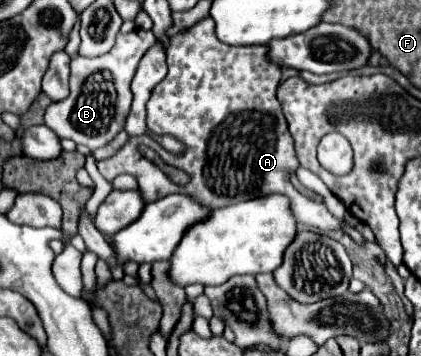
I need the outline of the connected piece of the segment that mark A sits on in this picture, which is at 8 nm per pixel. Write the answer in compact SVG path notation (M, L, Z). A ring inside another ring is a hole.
M211 17L199 21L189 29L189 33L179 33L173 35L167 47L167 65L169 73L167 77L157 83L151 91L151 99L147 101L147 129L153 135L171 135L177 141L185 145L183 153L169 153L163 149L151 135L139 135L139 137L129 137L129 141L111 157L101 159L97 163L99 173L111 183L117 175L129 173L137 179L139 191L143 195L145 203L163 199L171 193L181 193L191 199L195 199L201 207L207 209L217 209L217 207L227 207L231 203L271 195L271 193L283 193L291 201L291 213L295 219L319 227L319 229L341 229L339 221L327 211L323 203L315 203L303 193L299 193L289 177L297 171L299 161L293 149L293 139L289 135L285 117L281 113L281 105L275 97L279 79L281 79L281 69L275 67L265 59L267 47L227 47L225 43L219 43L215 39L215 23L211 23ZM139 143L145 143L153 151L161 155L161 159L177 169L185 169L185 173L191 177L187 185L175 185L155 163L145 159L139 153Z

